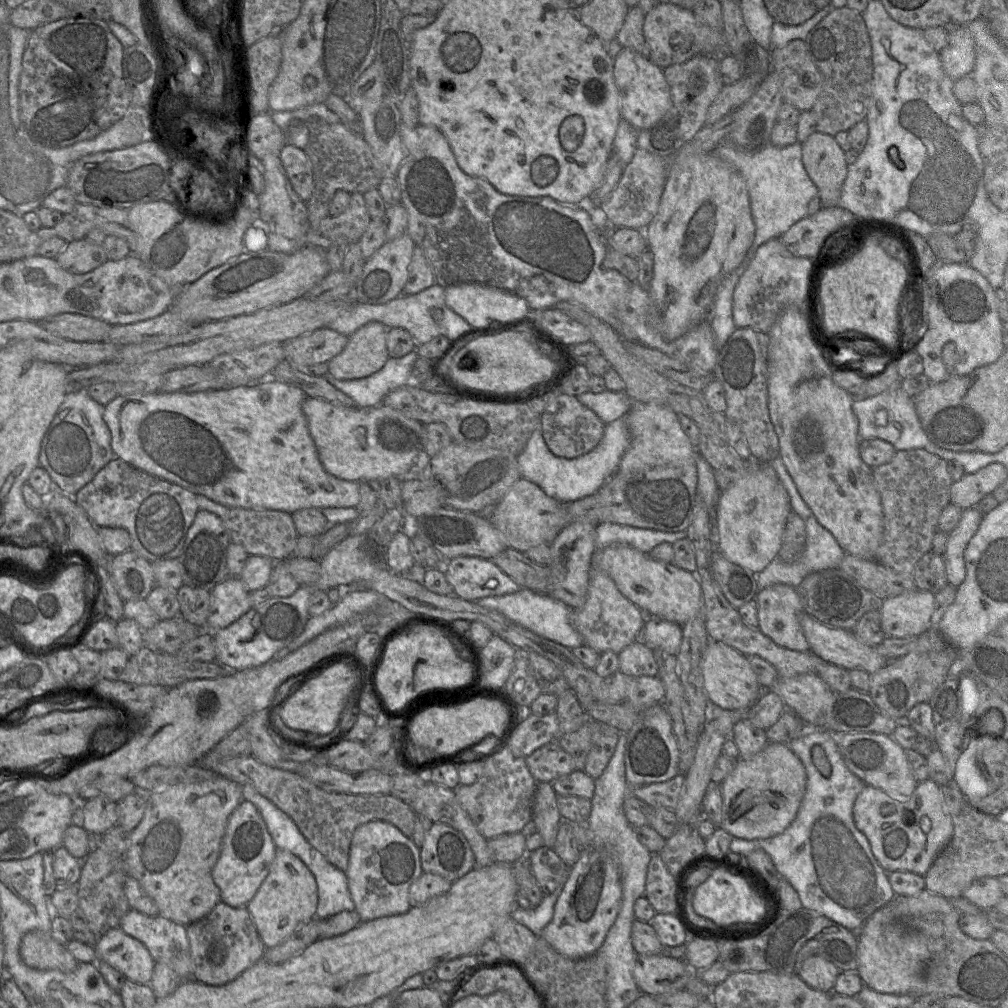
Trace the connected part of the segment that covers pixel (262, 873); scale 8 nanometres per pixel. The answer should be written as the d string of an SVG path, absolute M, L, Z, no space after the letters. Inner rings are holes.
M243 800L229 818L220 855L212 870L213 880L221 893L221 901L234 908L247 907L268 876L276 852L277 847L258 809L250 801Z

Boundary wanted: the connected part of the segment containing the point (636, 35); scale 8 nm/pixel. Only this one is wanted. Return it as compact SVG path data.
M638 5L630 8L616 39L623 48L634 50L649 59L650 48L643 35L644 18L645 14Z

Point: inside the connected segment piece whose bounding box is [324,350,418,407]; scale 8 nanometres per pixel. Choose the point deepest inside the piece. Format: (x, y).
(370, 391)

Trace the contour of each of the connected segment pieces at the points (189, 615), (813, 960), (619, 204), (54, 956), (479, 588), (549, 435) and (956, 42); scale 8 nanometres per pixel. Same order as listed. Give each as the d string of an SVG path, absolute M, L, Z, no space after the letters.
M183 585L177 590L177 597L180 616L205 630L210 611L210 590Z
M810 956L804 960L797 975L811 988L832 993L839 969L822 956Z
M637 149L631 162L624 167L621 179L600 208L605 212L613 227L628 227L644 231L658 212L666 183L666 159Z
M41 931L26 933L22 937L19 953L28 967L37 970L58 969L72 973L79 964L65 945L56 941L51 933Z
M455 557L444 564L443 571L453 594L467 601L512 594L521 589L492 560L481 557Z
M557 393L540 415L540 428L550 451L563 458L576 458L593 450L604 435L605 424L575 396Z
M961 25L952 41L939 53L945 73L954 81L971 75L976 50L968 25Z

